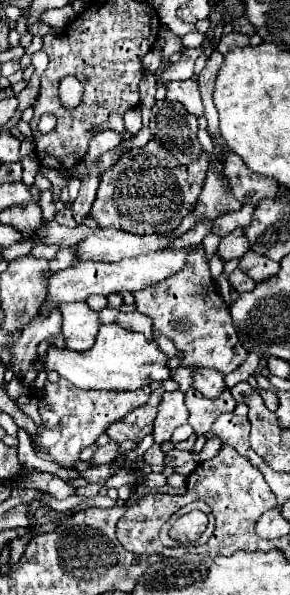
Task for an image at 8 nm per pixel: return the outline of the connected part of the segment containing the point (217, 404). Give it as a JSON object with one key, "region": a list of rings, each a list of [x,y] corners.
{"region":[[[190,387],[186,391],[186,407],[190,411],[188,425],[194,429],[196,435],[206,435],[210,431],[212,423],[222,413],[234,411],[234,397],[232,397],[230,389],[224,389],[220,397],[206,399],[204,395],[200,395],[200,391]]]}

